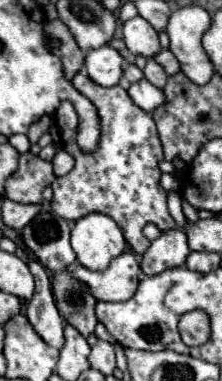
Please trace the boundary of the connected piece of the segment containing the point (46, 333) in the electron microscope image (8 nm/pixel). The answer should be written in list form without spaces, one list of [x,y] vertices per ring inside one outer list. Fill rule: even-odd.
[[[30,259],[28,263],[32,275],[34,275],[34,295],[26,305],[26,317],[30,319],[32,327],[36,329],[36,333],[50,345],[56,349],[64,347],[64,319],[60,317],[56,305],[54,305],[54,297],[52,297],[52,289],[50,289],[50,279],[46,269]]]

